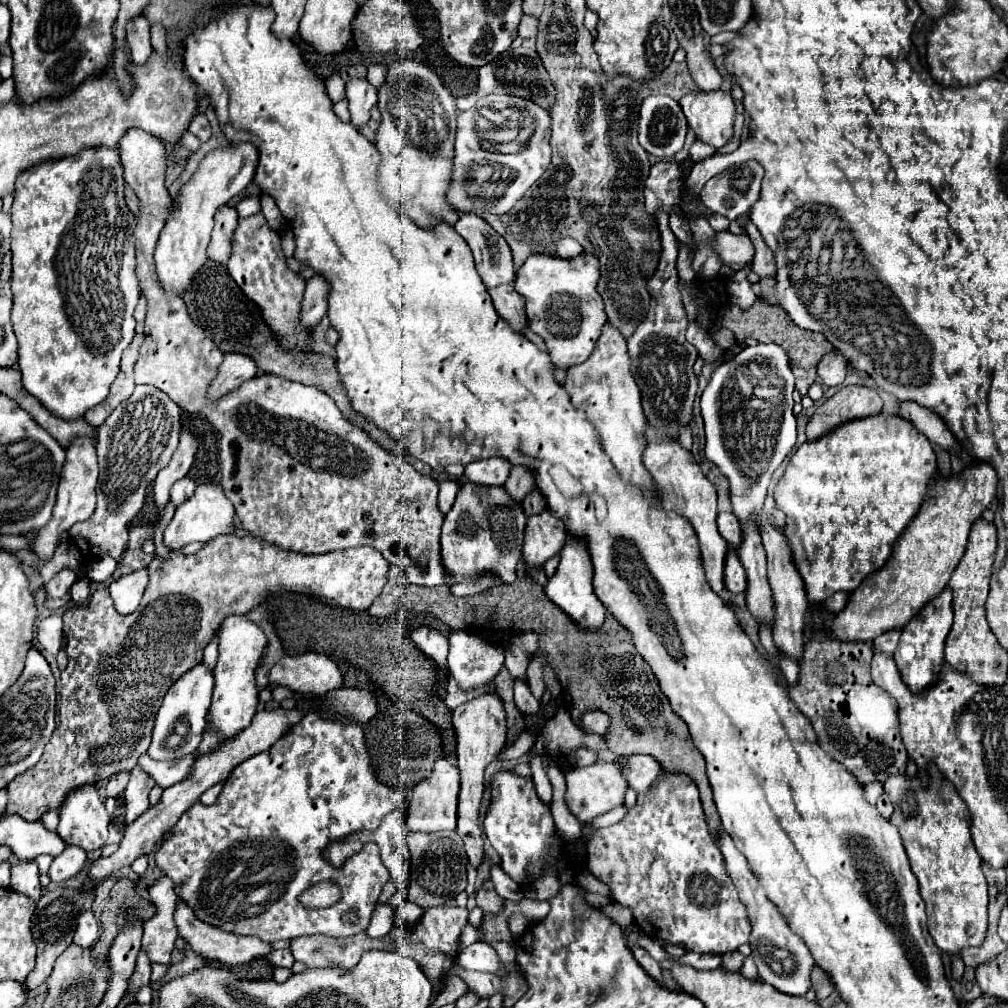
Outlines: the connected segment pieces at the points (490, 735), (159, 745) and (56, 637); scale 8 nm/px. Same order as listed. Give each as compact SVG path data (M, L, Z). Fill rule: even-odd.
M496 692L482 694L470 702L460 704L452 712L452 726L456 730L456 754L458 754L458 770L460 770L460 800L458 800L458 836L464 842L464 850L474 868L480 866L484 858L482 850L482 830L478 826L480 804L484 794L484 768L496 760L498 752L506 744L506 712L504 702Z
M200 662L194 670L188 670L182 678L178 678L164 696L164 702L156 714L156 724L152 732L152 744L148 748L148 756L152 760L172 760L186 754L194 754L198 744L202 742L204 718L212 702L212 688L214 688L214 672Z
M50 616L38 624L36 638L40 640L42 648L48 650L52 656L61 649L62 644L62 618L60 616Z

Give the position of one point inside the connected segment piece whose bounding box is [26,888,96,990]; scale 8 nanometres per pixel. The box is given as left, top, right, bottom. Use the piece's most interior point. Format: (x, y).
(54, 921)

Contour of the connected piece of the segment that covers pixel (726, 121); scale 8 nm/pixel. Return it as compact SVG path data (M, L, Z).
M730 92L686 94L680 106L694 130L696 140L712 146L716 152L734 136L734 100Z

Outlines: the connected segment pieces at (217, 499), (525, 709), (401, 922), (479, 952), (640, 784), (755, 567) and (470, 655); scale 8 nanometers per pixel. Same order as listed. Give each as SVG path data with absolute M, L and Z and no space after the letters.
M204 482L196 488L194 496L176 508L174 518L170 520L164 532L164 544L168 548L180 548L190 542L210 542L222 534L232 534L234 529L235 510L228 498L222 494L220 482Z
M516 680L516 684L514 684L514 704L516 704L516 708L522 714L536 714L536 712L540 712L540 704L530 694L528 684L524 680Z
M404 902L402 908L396 912L396 918L394 918L394 926L412 926L418 922L418 910L420 906L414 904L414 902Z
M474 942L466 950L462 950L458 954L458 962L464 970L470 970L470 972L476 970L476 972L494 974L500 968L500 960L498 960L496 950L486 942Z
M626 756L626 778L630 788L638 794L646 794L652 790L654 782L662 778L664 768L652 756Z
M756 344L746 346L738 356L732 360L722 362L712 372L712 378L702 392L702 418L706 426L706 458L714 462L722 476L730 484L730 500L732 500L732 512L738 518L742 526L742 542L736 548L742 566L748 574L748 590L746 590L746 602L750 612L758 622L772 624L772 592L766 580L766 552L762 546L762 538L758 534L758 520L754 520L756 514L760 514L766 498L768 484L772 480L774 470L784 462L784 458L792 452L796 444L796 418L792 414L792 392L794 392L794 374L790 370L790 358L786 350L778 344Z
M450 630L448 670L462 690L486 686L504 664L502 646L478 640L468 630Z

